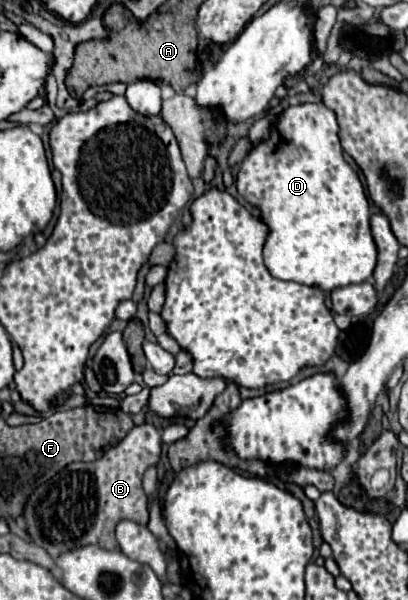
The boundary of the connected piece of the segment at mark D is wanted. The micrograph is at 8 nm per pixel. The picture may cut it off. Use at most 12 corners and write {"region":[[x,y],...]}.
{"region":[[322,102],[288,106],[238,194],[274,278],[376,266],[370,202]]}

